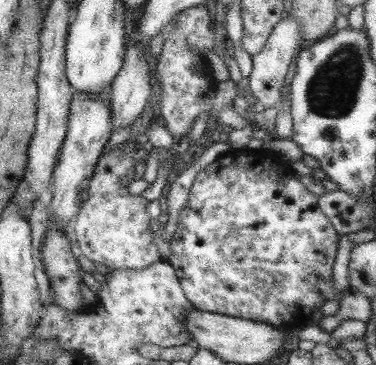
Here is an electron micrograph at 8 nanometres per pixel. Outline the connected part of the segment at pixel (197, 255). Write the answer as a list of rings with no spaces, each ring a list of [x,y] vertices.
[[[254,150],[246,158],[240,152],[224,154],[196,173],[186,204],[178,212],[167,262],[174,268],[180,288],[194,309],[274,327],[295,324],[298,328],[326,300],[341,295],[332,287],[331,277],[339,235],[316,206],[316,195],[300,183],[294,172],[266,172],[258,174],[258,178],[240,178],[244,162],[250,164],[250,170],[256,168],[257,152]]]

